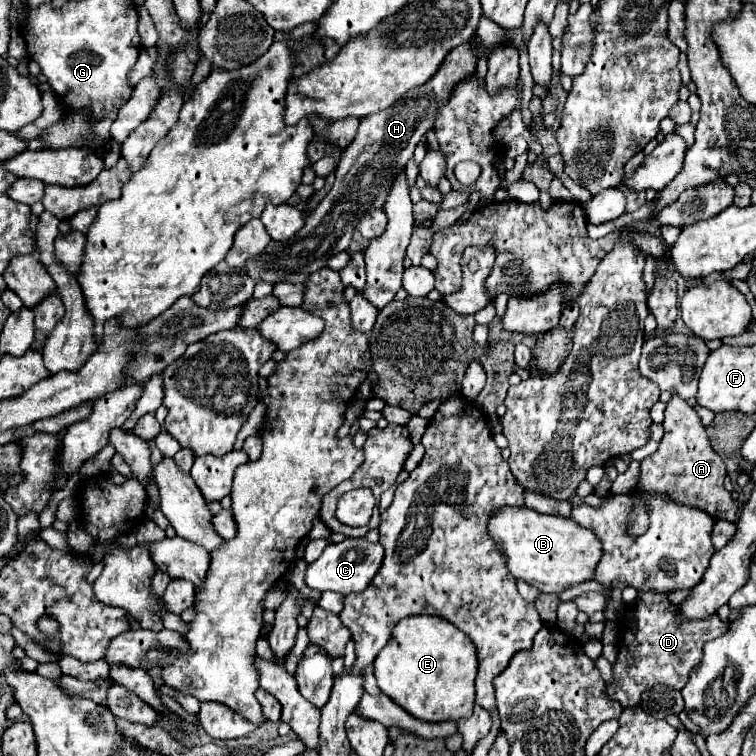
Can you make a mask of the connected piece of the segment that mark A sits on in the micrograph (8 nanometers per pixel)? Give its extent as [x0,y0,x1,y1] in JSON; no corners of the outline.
[638,394,738,520]

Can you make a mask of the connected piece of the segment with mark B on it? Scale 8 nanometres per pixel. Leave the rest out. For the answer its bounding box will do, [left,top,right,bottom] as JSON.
[490,506,602,594]

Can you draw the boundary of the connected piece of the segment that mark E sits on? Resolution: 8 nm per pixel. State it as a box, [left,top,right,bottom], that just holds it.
[374,614,478,722]

